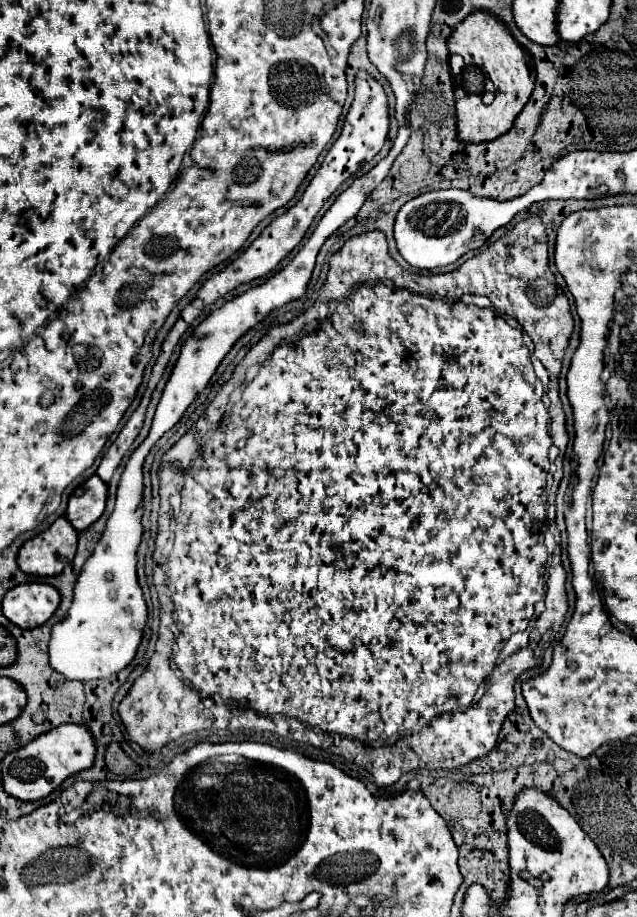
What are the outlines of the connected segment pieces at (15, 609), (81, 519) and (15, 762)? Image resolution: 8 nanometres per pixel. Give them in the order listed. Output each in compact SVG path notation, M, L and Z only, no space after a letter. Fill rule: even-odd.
M22 583L12 587L2 601L2 613L20 629L34 629L46 623L60 603L60 595L46 583Z
M94 475L82 485L80 495L70 495L66 519L74 525L76 531L88 529L102 513L106 505L106 483Z
M60 725L4 757L2 761L4 791L20 801L40 801L48 797L66 777L88 769L94 761L94 755L96 747L90 731L84 725Z

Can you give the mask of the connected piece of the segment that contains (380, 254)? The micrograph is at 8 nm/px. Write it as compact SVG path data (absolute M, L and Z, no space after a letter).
M366 231L362 235L350 237L340 251L336 251L330 257L330 269L326 277L326 285L322 287L320 295L322 299L340 299L346 297L350 291L354 291L360 283L366 281L376 281L376 279L390 279L394 283L400 283L404 275L404 269L390 257L388 253L388 244L382 231Z

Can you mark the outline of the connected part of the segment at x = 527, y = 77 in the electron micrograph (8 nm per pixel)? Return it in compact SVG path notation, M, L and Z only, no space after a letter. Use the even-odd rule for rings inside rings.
M486 11L470 13L446 41L450 53L458 53L464 59L464 71L454 79L458 135L464 143L494 141L502 133L508 133L514 119L524 109L534 89L534 71L524 59L522 47L512 39L504 25ZM492 93L494 99L484 103L484 95Z

